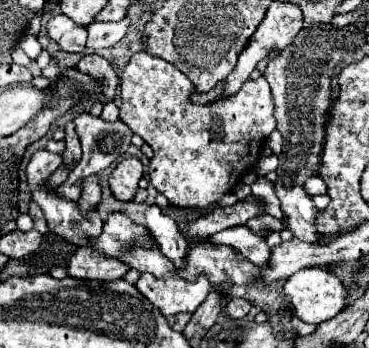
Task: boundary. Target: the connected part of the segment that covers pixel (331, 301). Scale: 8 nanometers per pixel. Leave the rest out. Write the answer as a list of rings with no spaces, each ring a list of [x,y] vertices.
[[[307,267],[307,269],[301,269],[299,273],[293,273],[283,285],[283,295],[285,299],[289,299],[289,305],[295,309],[295,315],[305,323],[313,323],[313,325],[319,325],[335,317],[343,309],[347,299],[347,291],[343,283],[331,271],[325,271],[319,267]]]

